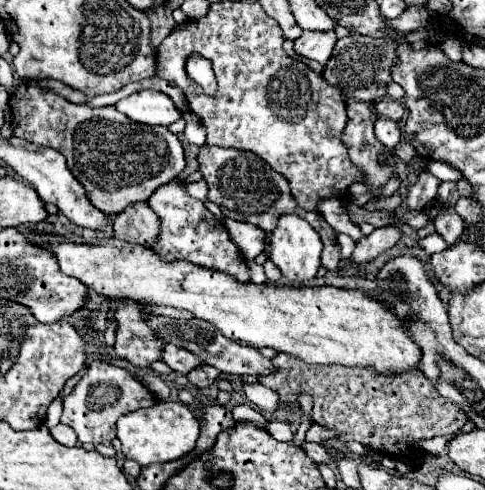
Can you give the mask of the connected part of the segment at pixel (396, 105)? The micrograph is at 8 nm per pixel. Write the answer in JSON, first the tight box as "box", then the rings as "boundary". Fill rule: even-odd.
{"box":[373,98,403,120],"boundary":[[[383,98],[381,102],[373,104],[373,114],[375,118],[389,118],[389,120],[401,120],[403,116],[403,104],[399,100],[391,100],[391,98]]]}

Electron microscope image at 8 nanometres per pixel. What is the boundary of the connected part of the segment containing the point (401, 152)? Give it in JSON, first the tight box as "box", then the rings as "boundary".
{"box":[395,142,417,162],"boundary":[[[407,142],[399,144],[399,146],[395,148],[395,154],[397,154],[397,156],[403,160],[403,162],[409,162],[409,160],[417,158],[417,152],[415,152],[415,148],[413,148],[411,144],[407,144]]]}

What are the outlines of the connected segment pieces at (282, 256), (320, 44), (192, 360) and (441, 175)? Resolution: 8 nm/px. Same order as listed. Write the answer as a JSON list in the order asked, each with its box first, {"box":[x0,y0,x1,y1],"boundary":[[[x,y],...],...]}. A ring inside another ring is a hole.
[{"box":[269,214,323,282],"boundary":[[[283,214],[277,222],[277,228],[273,230],[273,238],[271,238],[271,254],[269,258],[277,264],[277,268],[283,272],[283,276],[287,276],[291,282],[307,282],[311,280],[319,266],[321,266],[321,250],[323,250],[323,242],[321,236],[317,234],[317,230],[313,230],[313,226],[295,216],[295,214]]]},{"box":[295,30,337,64],"boundary":[[[305,30],[297,40],[295,40],[295,50],[309,58],[309,60],[315,60],[319,64],[327,64],[331,52],[333,52],[333,46],[337,42],[337,34],[333,30],[327,30],[327,32],[313,32],[313,30]]]},{"box":[161,344,203,374],"boundary":[[[167,344],[163,350],[161,350],[161,360],[173,370],[173,372],[179,372],[179,374],[189,374],[193,368],[201,366],[203,362],[191,354],[189,350],[185,348],[179,348],[179,346],[173,346],[173,344]]]},{"box":[427,160,461,182],"boundary":[[[431,160],[431,162],[427,164],[427,168],[429,168],[429,172],[435,174],[439,180],[457,182],[457,180],[461,178],[461,174],[459,174],[451,164],[447,164],[447,162],[435,162],[435,160]]]}]

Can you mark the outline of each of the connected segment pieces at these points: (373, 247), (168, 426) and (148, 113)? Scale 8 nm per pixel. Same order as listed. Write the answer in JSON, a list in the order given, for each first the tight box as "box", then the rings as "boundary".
[{"box":[351,226,401,266],"boundary":[[[393,226],[377,228],[369,236],[361,236],[361,240],[355,242],[351,262],[357,264],[357,266],[365,264],[365,262],[373,262],[379,254],[383,254],[389,248],[393,248],[399,238],[401,238],[401,230],[397,230]]]},{"box":[117,402,199,466],"boundary":[[[159,402],[145,410],[135,410],[119,418],[117,438],[123,444],[125,458],[135,460],[139,466],[165,464],[191,452],[199,438],[199,420],[181,402]]]},{"box":[115,90,181,126],"boundary":[[[141,90],[115,104],[115,108],[133,122],[149,126],[169,126],[181,118],[173,100],[159,90]]]}]

